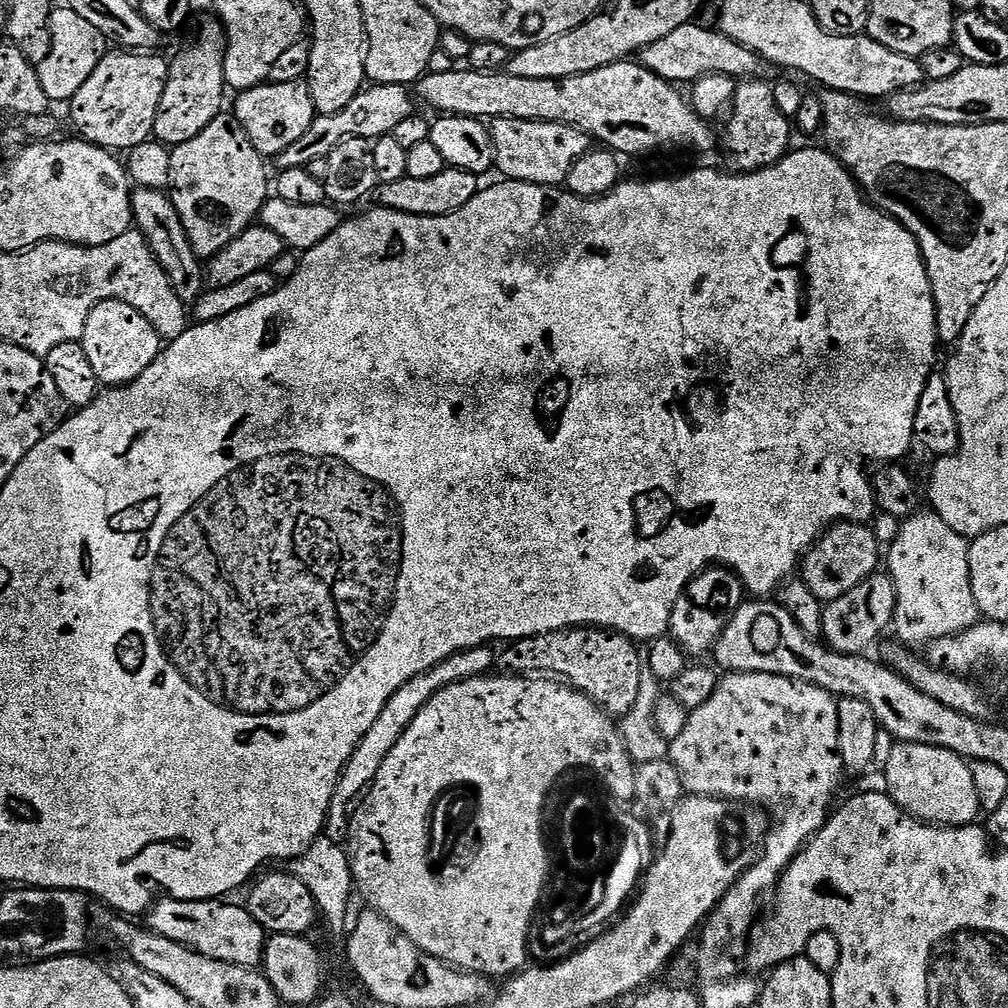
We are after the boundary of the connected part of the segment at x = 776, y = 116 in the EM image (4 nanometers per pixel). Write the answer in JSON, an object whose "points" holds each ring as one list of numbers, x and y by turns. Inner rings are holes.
{"points":[[764,78,741,79,736,85,736,93,732,95,731,112,724,136,722,132,722,148,724,144,724,156,729,164,727,167,733,173,757,172,779,164,788,155,793,147,794,124,789,116,778,110,769,81,764,81]]}

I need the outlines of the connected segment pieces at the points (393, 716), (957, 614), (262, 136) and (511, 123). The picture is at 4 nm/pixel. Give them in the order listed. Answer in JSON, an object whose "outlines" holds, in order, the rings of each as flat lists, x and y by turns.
{"outlines":[[[483,644,474,646,470,650,456,652,450,658,438,662,438,666,410,678,410,682,406,682,406,686,402,686,392,695,390,702,386,702,386,706,382,706,382,714,378,714,374,726,370,726,370,730,366,730,362,742,356,747,354,754,348,759,342,770,340,781,334,790,334,798,330,802,328,821,324,824,327,839,339,845,345,843,350,832,350,813,353,811,354,805,372,787,378,770,382,770,382,762,386,762,386,754,390,754,390,750,394,750,394,746,398,746,398,738,402,738,406,726,410,726,410,722,414,722,418,710,422,710,422,706,426,702,430,702,430,698,434,694,438,694,446,686,455,684,457,680,489,675,497,667,500,653,501,649,492,644]],[[921,509,903,522,889,552,886,568,895,583,896,606,893,631,902,644,919,648,938,638,972,628,980,618,970,584,969,541,947,526,936,512]],[[304,80,277,84,265,82,256,88,247,88,235,98,237,100,234,114,238,122,242,122,242,130,246,130,254,150,258,150,258,154,265,158,280,156,282,150,286,150,286,146,298,142,298,138,302,138,302,134,310,130,313,120,318,115]],[[496,118,491,121,490,131,496,151,495,171,509,180,531,184,563,185,570,174,570,166,590,148,590,138,574,124]]]}

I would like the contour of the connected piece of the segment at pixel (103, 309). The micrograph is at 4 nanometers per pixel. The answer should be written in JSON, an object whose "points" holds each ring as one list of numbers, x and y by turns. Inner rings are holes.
{"points":[[121,300,98,302,94,310,90,310,90,318,86,318,86,330,82,341,86,355,90,357,90,366,94,374,98,374,101,385,119,386,129,384,158,358,162,351,160,335,154,330,152,323,141,312,134,310]]}

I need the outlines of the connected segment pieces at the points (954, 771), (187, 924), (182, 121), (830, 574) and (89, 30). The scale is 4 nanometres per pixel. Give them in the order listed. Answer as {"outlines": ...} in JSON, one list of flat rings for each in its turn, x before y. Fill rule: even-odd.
{"outlines":[[[896,742,891,746,893,748,888,752,888,761,884,764,884,780,888,783,886,792,903,812,909,812,914,819,926,824,939,824,942,828,965,828,968,824,976,824,979,816,981,819,982,809,974,790,974,774,969,761,938,746,903,742]],[[165,895,153,903,146,916,147,927,206,958,259,969,264,963,266,933,247,907,218,900,176,900]],[[215,18,204,20,196,28,196,37,192,40,192,45,185,52,180,52,168,65,168,81,166,90,162,90,162,102,158,102,158,114,154,122,153,137,167,146,175,146,182,142,190,142,190,138,198,138,214,118,221,115,224,104,224,92,226,85,224,82,224,52,228,48,228,39,224,36,224,27]],[[837,522,827,529,824,535,805,552,802,561,802,579,806,586,810,586,812,593,825,605,842,598,842,594,854,590,854,586,861,584,867,576,873,575,879,569,876,568,879,564,881,567,882,548,880,552,880,540,871,530,872,528,867,524]],[[67,6,53,7,48,25,52,31,50,54,46,54,46,62,38,65,42,90,46,90,49,101,71,102,74,94,82,90,86,78,90,78,90,74,98,70,98,62,102,62,106,54,106,41,97,27,93,27,92,23,86,22,81,15]]]}

